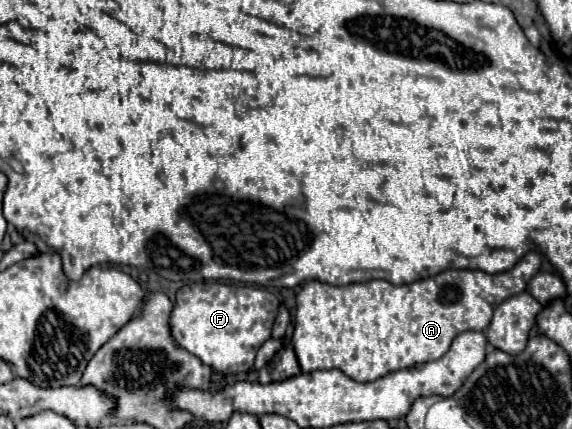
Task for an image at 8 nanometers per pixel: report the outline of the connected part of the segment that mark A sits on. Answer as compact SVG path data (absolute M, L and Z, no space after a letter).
M528 252L518 264L500 274L488 274L482 270L456 270L448 268L436 276L416 280L412 284L394 286L386 280L370 280L362 284L330 286L320 280L304 284L296 297L294 332L290 339L302 372L338 368L356 382L372 382L390 372L412 368L422 362L438 360L444 356L456 334L466 330L484 330L490 324L490 310L500 306L510 296L526 290L528 280L540 270L540 252Z

